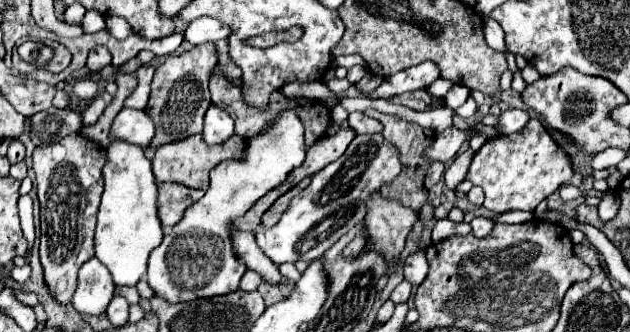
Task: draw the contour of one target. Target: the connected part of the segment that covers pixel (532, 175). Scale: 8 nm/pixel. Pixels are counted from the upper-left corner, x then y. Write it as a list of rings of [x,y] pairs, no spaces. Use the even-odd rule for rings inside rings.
[[[531,119],[529,125],[515,135],[501,135],[487,139],[487,143],[475,153],[467,179],[473,185],[483,187],[483,207],[493,213],[505,211],[535,211],[535,207],[571,179],[571,159],[551,139],[549,131],[539,119]]]

